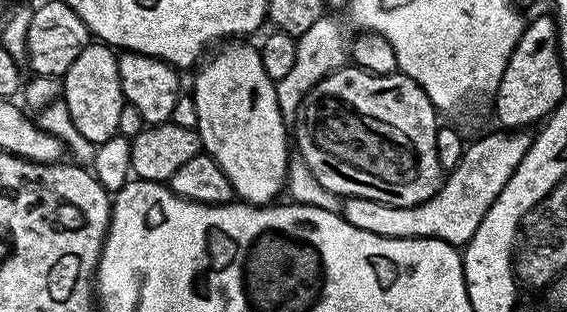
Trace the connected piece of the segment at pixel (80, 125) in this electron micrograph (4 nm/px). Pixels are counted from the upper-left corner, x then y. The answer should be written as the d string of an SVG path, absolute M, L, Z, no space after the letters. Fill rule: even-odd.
M91 42L84 50L80 50L80 58L76 58L76 62L72 62L72 66L66 71L64 77L64 99L72 122L88 142L97 146L108 142L113 136L117 136L120 110L124 101L120 86L120 74L118 73L118 56L115 49L101 42Z

